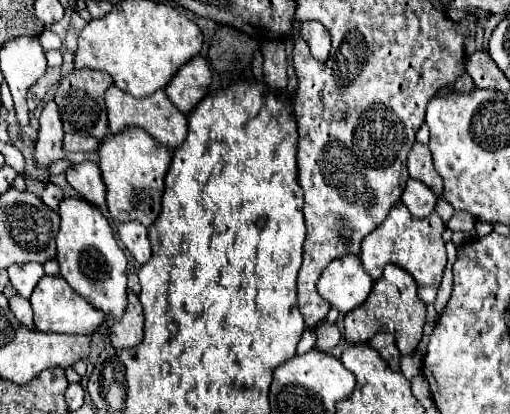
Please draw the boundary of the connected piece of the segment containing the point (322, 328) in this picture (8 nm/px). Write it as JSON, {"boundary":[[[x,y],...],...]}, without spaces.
{"boundary":[[[321,322],[321,324],[315,328],[315,334],[317,334],[315,348],[319,348],[319,350],[331,350],[331,348],[335,348],[337,342],[341,340],[341,334],[339,334],[337,324],[331,324],[331,322]]]}

